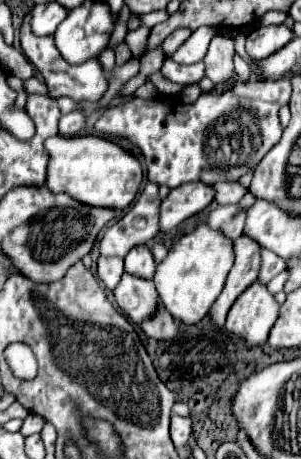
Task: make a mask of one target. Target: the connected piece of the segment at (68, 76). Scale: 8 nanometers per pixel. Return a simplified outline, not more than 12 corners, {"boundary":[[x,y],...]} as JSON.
{"boundary":[[21,25],[25,57],[49,97],[99,101],[107,79],[97,59],[77,67],[61,59],[53,37]]}

